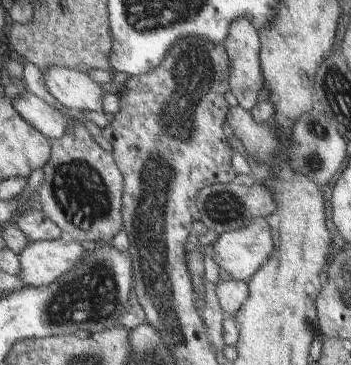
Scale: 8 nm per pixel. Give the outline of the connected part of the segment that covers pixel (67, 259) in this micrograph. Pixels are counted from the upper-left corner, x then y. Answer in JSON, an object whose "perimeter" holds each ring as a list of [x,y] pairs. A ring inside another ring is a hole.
{"perimeter":[[[65,239],[30,241],[17,253],[19,277],[27,286],[47,286],[71,271],[88,246]]]}

